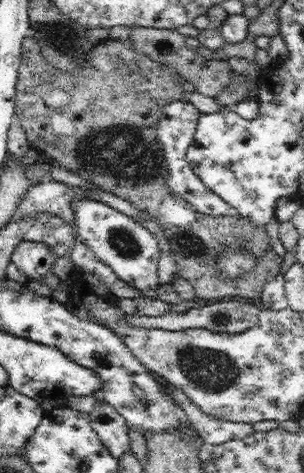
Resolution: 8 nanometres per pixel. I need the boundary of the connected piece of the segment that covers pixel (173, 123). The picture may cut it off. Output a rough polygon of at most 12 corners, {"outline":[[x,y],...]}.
{"outline":[[187,100],[164,107],[157,138],[170,192],[199,213],[225,216],[229,205],[187,161],[200,116]]}

